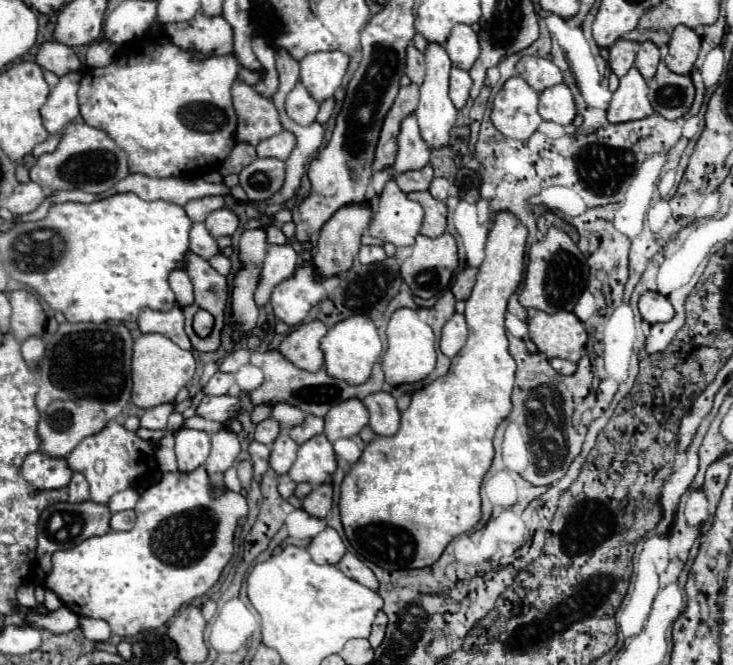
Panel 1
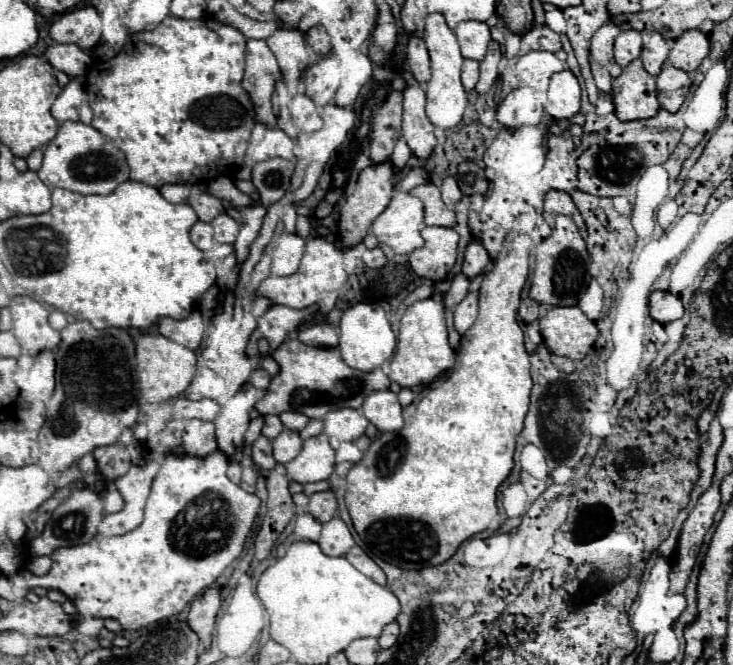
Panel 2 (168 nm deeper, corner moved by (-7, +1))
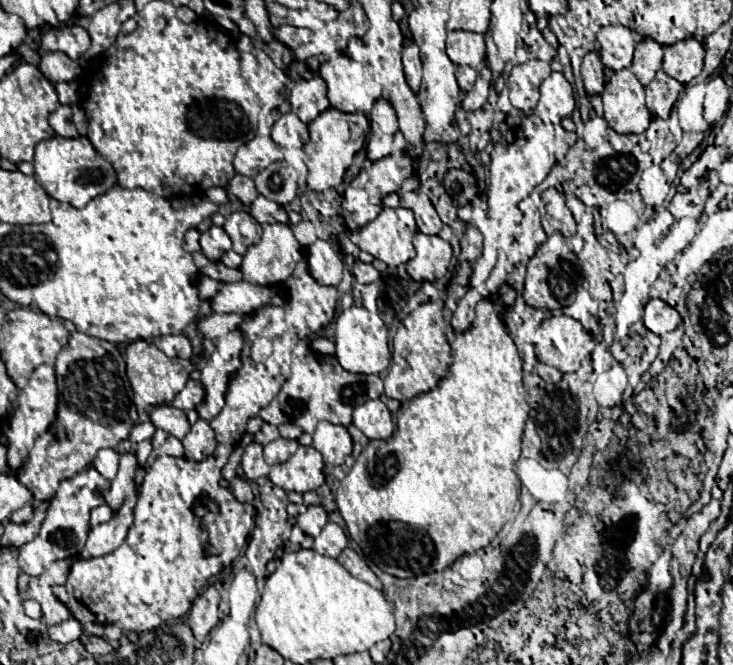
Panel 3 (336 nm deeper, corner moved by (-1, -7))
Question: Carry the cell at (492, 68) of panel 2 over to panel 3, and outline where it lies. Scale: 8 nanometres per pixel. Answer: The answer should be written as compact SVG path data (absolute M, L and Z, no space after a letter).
M476 83L476 85L464 95L462 107L468 109L468 111L480 109L480 107L486 103L486 97L488 97L488 83Z

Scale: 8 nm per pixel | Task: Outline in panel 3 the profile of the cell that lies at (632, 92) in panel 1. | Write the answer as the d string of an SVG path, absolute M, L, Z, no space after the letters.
M630 69L616 71L602 95L604 119L616 133L644 133L650 125L650 113L644 103L644 87Z

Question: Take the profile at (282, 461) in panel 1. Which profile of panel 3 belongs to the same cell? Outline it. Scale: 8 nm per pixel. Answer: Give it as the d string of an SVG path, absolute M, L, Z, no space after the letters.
M276 439L276 441L270 441L264 445L264 461L274 467L278 463L284 463L294 451L298 449L298 443L292 441L292 439Z

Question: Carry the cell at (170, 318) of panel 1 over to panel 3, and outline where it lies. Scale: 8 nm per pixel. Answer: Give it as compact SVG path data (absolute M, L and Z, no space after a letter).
M164 335L160 337L158 345L168 357L180 357L180 359L192 359L192 343L186 335Z

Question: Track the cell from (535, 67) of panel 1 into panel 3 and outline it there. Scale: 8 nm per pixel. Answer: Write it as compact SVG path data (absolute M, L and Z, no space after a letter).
M526 61L522 65L514 65L512 73L508 77L508 89L510 89L510 101L516 109L530 113L534 111L538 99L540 99L540 83L552 73L550 65L546 61Z

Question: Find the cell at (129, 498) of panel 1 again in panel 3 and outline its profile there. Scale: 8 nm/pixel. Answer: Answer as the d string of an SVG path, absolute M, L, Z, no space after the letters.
M100 505L96 509L92 509L92 519L90 519L90 525L96 527L100 523L106 523L108 519L112 517L112 509L108 505Z

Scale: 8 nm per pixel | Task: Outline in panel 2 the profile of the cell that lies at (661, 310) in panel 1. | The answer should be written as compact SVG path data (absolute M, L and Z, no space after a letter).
M652 291L650 295L650 317L660 323L676 321L684 315L684 307L678 295L670 291Z

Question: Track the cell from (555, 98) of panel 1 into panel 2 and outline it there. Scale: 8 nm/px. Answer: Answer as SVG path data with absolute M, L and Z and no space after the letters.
M566 69L554 73L548 87L546 113L554 119L570 119L580 111L580 85L578 79Z

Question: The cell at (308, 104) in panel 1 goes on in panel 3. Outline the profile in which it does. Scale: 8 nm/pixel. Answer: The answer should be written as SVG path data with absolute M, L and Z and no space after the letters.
M292 111L280 115L280 119L270 127L270 137L280 147L304 147L308 143L308 125Z

